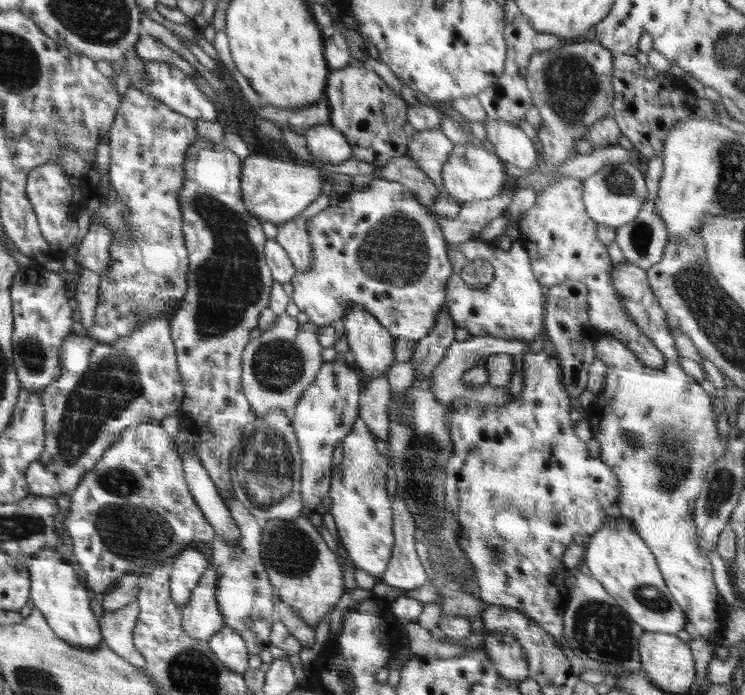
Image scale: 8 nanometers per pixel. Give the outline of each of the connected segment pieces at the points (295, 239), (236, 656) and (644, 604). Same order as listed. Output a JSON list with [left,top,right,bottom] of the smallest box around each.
[[275,218,312,272],[208,625,249,675],[583,517,688,635]]

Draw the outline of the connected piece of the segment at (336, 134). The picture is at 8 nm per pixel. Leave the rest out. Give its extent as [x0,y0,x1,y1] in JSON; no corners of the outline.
[305,124,352,164]

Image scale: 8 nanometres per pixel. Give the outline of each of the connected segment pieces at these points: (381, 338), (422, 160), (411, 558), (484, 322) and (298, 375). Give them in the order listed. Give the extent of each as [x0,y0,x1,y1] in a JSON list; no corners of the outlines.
[[342,304,396,379],[407,129,454,197],[382,495,427,590],[446,241,545,343],[241,313,322,417]]

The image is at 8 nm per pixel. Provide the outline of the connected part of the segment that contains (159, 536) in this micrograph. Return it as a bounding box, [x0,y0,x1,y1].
[63,419,214,596]

